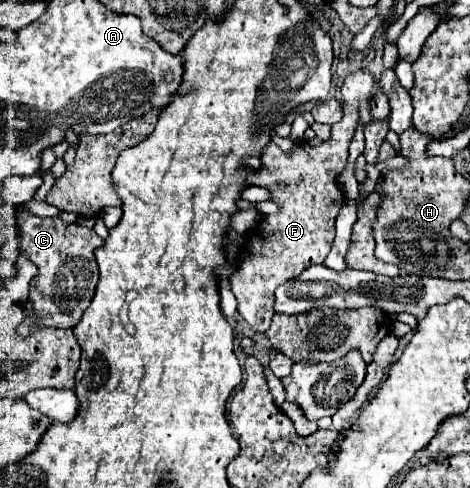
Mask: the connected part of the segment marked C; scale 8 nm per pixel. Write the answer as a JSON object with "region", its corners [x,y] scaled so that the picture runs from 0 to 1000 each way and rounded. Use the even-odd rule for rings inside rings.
{"region":[[[57,430],[36,434],[36,463],[45,484],[40,516],[83,549],[83,561],[66,574],[62,594],[62,619],[79,643],[79,668],[155,672],[202,602],[211,553],[198,512],[215,504],[219,492],[202,480],[202,471],[172,459],[143,459],[126,443],[83,447]]]}

